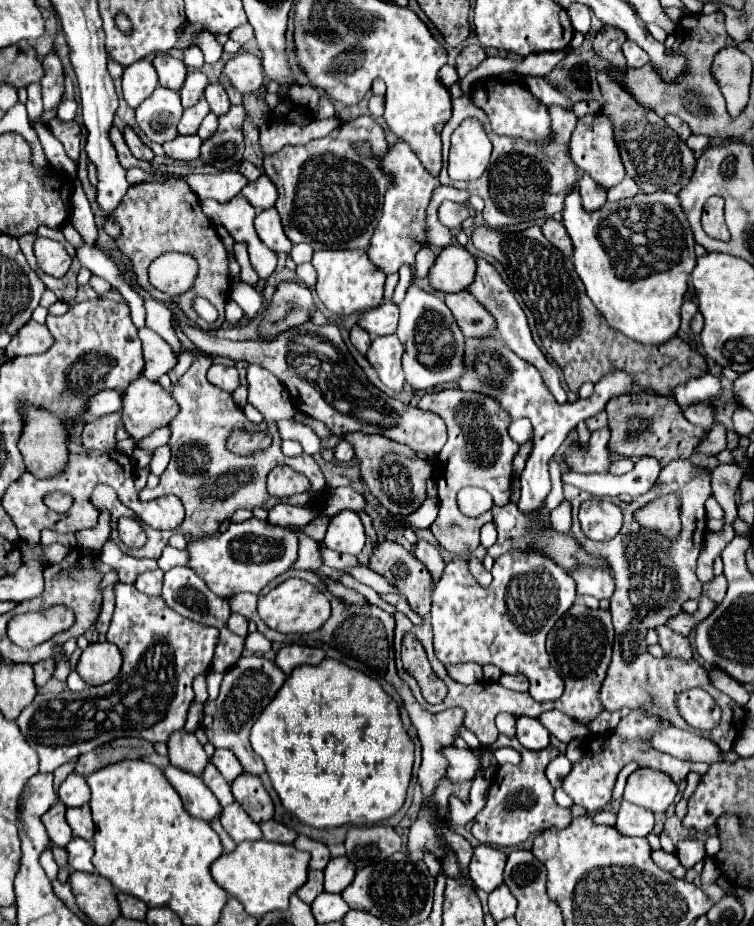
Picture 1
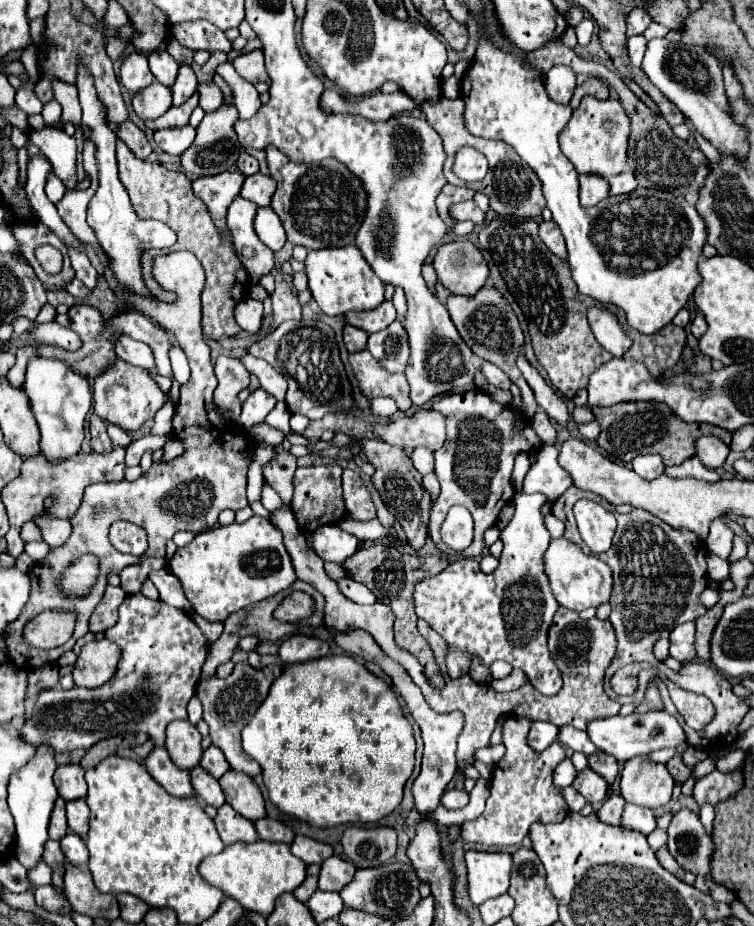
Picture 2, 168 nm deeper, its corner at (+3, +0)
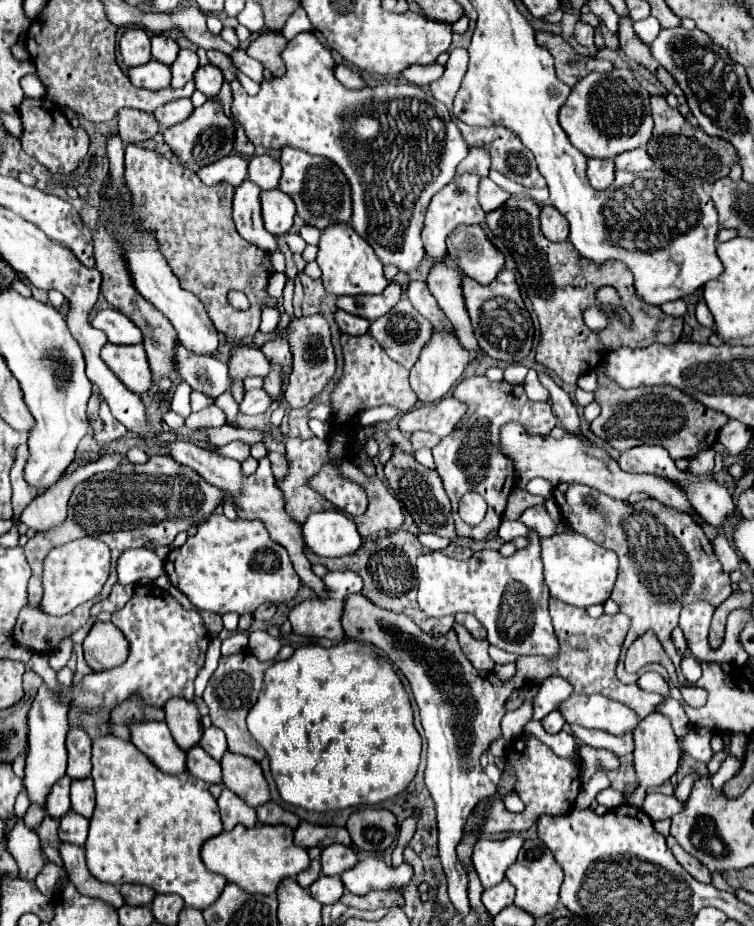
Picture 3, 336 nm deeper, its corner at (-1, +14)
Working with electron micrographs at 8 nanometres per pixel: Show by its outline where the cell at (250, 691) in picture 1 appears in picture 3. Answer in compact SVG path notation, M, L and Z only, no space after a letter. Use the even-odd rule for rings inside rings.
M242 650L242 652L232 654L232 656L222 656L220 666L214 672L214 676L208 680L208 686L206 686L204 696L202 696L208 710L210 710L212 724L218 726L220 730L224 730L224 734L228 738L228 750L234 754L254 758L254 760L262 760L266 754L256 744L256 740L250 736L250 732L246 728L246 714L254 706L254 702L262 690L262 678L264 678L264 670L268 666L270 666L270 662L260 662L248 650Z

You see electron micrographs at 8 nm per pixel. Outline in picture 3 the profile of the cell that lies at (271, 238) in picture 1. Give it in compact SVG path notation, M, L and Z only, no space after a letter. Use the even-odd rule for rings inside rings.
M268 190L262 192L262 218L264 226L274 236L284 236L292 228L292 220L296 214L296 206L288 194L282 190Z

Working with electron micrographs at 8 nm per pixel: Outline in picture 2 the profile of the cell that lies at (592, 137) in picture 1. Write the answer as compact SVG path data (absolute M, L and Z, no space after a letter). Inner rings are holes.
M584 96L582 104L572 112L568 126L560 132L560 146L564 156L576 166L578 174L596 174L602 178L612 178L620 174L626 166L626 144L630 134L630 122L622 110L618 98L596 100Z

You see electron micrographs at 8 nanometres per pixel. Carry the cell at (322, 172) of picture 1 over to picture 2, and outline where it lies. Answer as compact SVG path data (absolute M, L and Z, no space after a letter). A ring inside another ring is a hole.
M276 146L266 148L266 160L270 176L278 182L278 188L272 196L272 210L284 224L288 242L308 250L354 244L356 232L360 230L364 212L368 208L368 192L356 174L332 158L326 158L318 164L296 164L288 160Z

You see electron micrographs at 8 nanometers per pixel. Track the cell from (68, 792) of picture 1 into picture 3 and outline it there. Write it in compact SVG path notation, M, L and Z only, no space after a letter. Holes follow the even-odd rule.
M72 726L66 738L66 748L68 748L68 770L66 774L72 780L88 778L92 764L90 764L90 752L92 752L92 740L86 734L86 730Z

